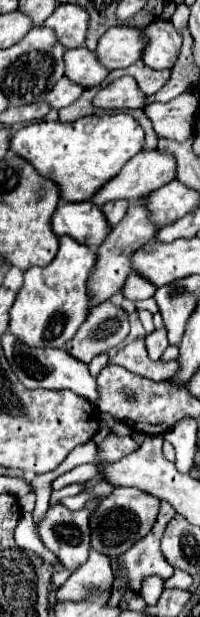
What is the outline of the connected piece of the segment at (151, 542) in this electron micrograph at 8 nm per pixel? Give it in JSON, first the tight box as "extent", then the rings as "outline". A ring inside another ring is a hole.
{"extent":[112,503,174,593],"outline":[[[162,503],[160,505],[160,515],[156,519],[154,529],[142,539],[138,541],[132,549],[128,549],[124,555],[116,557],[112,561],[112,571],[118,573],[126,573],[128,579],[128,587],[134,593],[140,593],[142,589],[142,577],[148,577],[150,573],[158,573],[158,577],[162,579],[170,579],[174,569],[172,565],[166,561],[166,557],[162,555],[160,549],[160,539],[162,533],[168,525],[168,521],[174,517],[174,507],[170,503]]]}

